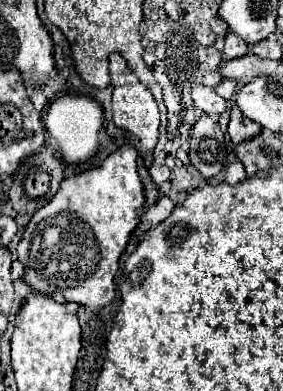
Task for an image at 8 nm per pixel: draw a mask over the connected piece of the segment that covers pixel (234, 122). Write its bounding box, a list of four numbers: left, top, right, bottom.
[227,106,261,144]

